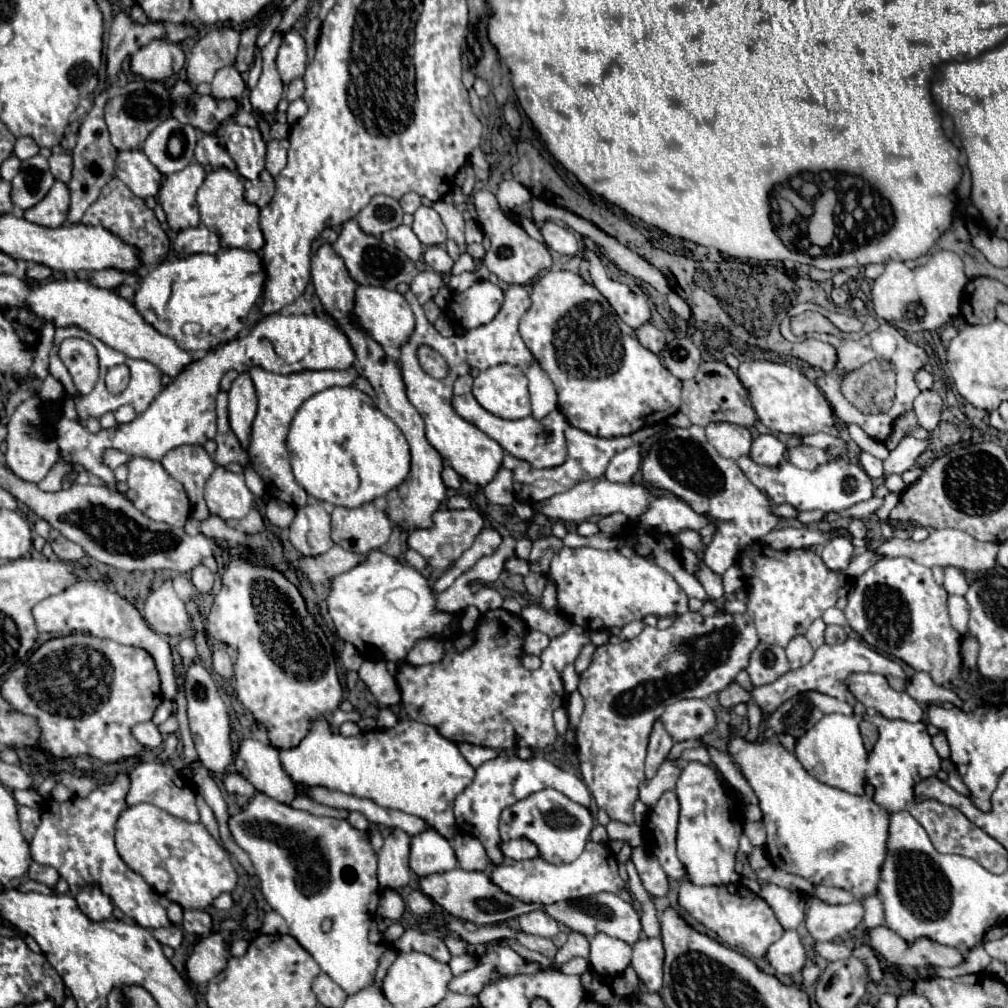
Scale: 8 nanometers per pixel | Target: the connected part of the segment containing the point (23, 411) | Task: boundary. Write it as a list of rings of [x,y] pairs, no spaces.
[[[30,397],[22,401],[16,411],[8,419],[8,451],[6,451],[6,463],[20,479],[30,483],[40,483],[48,471],[60,461],[60,449],[58,443],[44,433],[44,413],[40,409],[42,401],[38,397]]]

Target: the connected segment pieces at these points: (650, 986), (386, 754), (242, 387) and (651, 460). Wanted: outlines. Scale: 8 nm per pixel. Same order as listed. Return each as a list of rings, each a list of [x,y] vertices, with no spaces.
[[[640,939],[636,941],[632,969],[638,979],[646,985],[648,991],[656,993],[662,987],[662,963],[664,963],[664,947],[662,939]]]
[[[322,719],[312,725],[312,731],[302,739],[298,747],[282,749],[280,761],[282,761],[284,771],[292,777],[292,781],[300,785],[306,785],[306,787],[322,785],[326,789],[336,789],[348,795],[372,799],[378,805],[388,807],[388,809],[398,809],[398,811],[416,815],[424,819],[430,827],[434,827],[440,835],[444,835],[446,839],[452,839],[458,833],[454,813],[452,813],[454,799],[460,791],[464,791],[472,783],[474,773],[476,773],[474,767],[462,757],[456,743],[444,739],[430,725],[424,725],[412,719],[400,721],[390,731],[380,731],[380,729],[364,731],[358,737],[344,737],[340,733],[332,733],[328,723]]]
[[[248,371],[240,373],[228,391],[228,413],[230,413],[230,427],[240,439],[240,445],[246,449],[252,421],[256,415],[256,391]]]
[[[696,425],[690,429],[668,429],[658,435],[642,461],[642,477],[648,485],[674,493],[696,513],[716,521],[716,537],[704,553],[704,561],[714,573],[724,573],[730,565],[734,565],[746,545],[758,543],[766,533],[782,523],[772,515],[768,497],[764,497],[764,493],[760,493],[760,489],[744,477],[736,461],[720,457],[706,441],[704,429]]]

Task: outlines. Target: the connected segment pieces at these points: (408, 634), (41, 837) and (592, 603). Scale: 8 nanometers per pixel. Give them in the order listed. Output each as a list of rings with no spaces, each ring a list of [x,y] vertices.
[[[378,549],[368,553],[364,563],[332,581],[326,603],[338,637],[352,643],[362,657],[404,661],[418,639],[434,637],[444,641],[460,635],[460,625],[454,615],[436,613],[428,581],[410,565],[400,563]]]
[[[120,773],[112,783],[98,787],[84,799],[74,797],[64,803],[50,799],[42,813],[42,821],[36,829],[36,835],[30,843],[32,859],[42,865],[54,867],[60,877],[68,881],[72,895],[76,895],[84,887],[84,883],[96,883],[112,899],[112,903],[126,917],[134,919],[140,927],[168,927],[172,923],[166,915],[166,909],[158,903],[158,893],[138,873],[126,867],[114,847],[116,821],[120,813],[128,807],[128,789],[130,777],[126,773]]]
[[[564,547],[550,563],[550,577],[558,587],[560,613],[590,631],[624,627],[646,615],[674,617],[688,611],[688,595],[670,573],[640,555],[628,559],[616,549],[600,551],[592,547]]]

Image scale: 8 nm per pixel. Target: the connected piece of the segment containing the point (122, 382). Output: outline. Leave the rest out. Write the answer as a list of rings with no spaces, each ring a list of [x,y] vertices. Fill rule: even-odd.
[[[116,365],[106,375],[106,387],[110,393],[122,393],[130,381],[130,369],[126,365]]]

